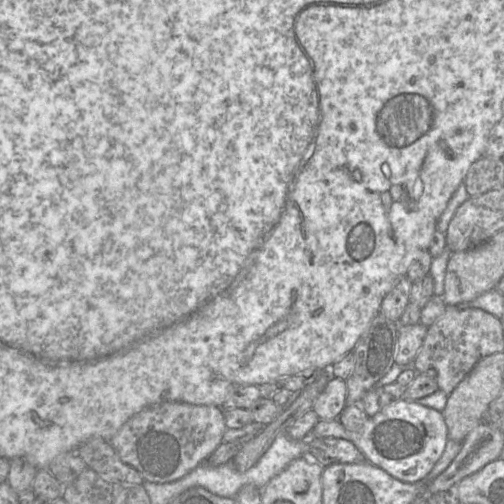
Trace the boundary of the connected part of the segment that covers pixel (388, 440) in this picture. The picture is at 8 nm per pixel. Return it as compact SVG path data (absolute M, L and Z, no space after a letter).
M404 398L382 408L369 417L363 428L350 432L338 419L320 420L310 436L341 438L351 441L371 464L405 483L421 483L441 458L447 441L448 428L442 412Z

